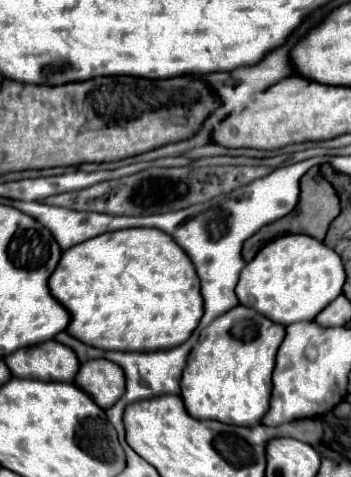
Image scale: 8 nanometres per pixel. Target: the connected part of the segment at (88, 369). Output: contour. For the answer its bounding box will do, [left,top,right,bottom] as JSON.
[72,360,124,408]

